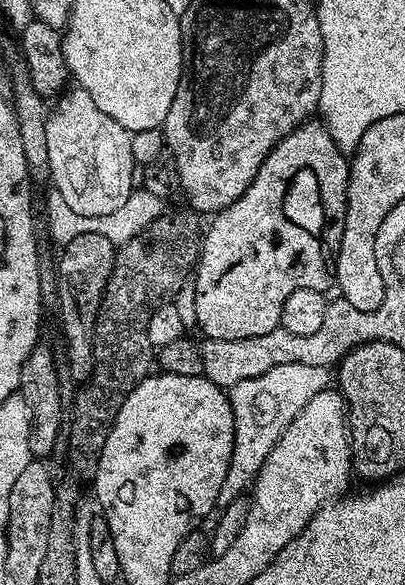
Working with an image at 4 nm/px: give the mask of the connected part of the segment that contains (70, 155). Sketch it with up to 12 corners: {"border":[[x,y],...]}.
{"border":[[68,89],[45,128],[54,193],[109,216],[137,178],[131,134]]}

